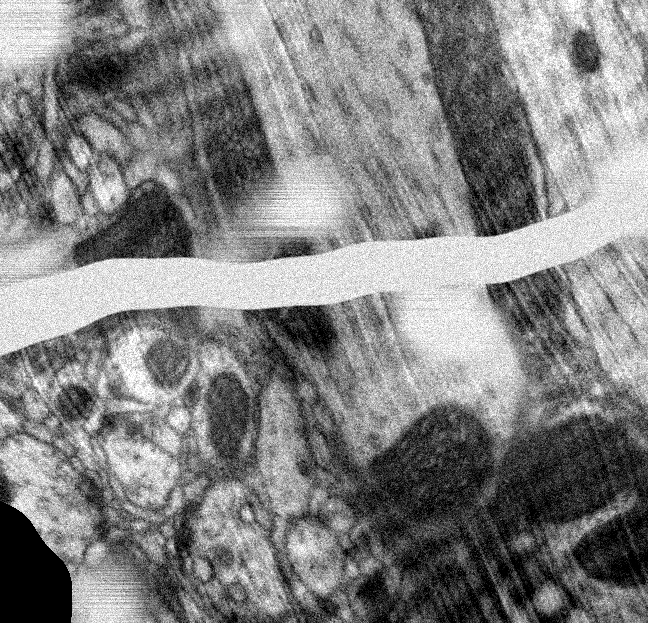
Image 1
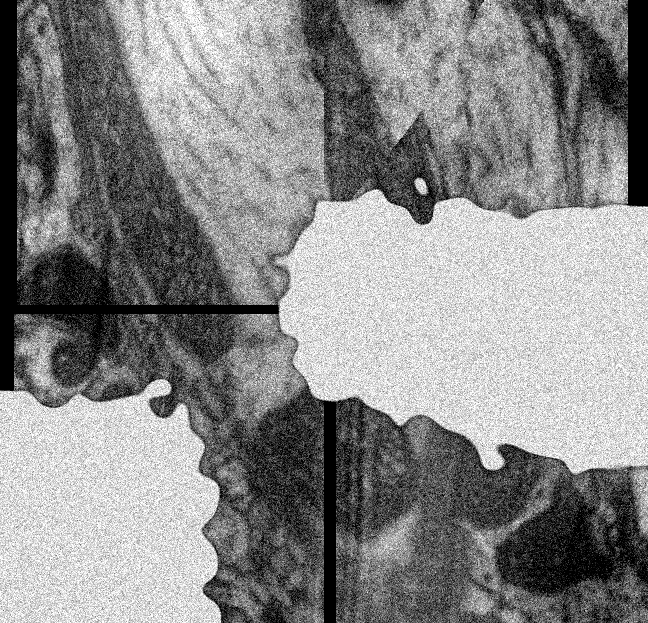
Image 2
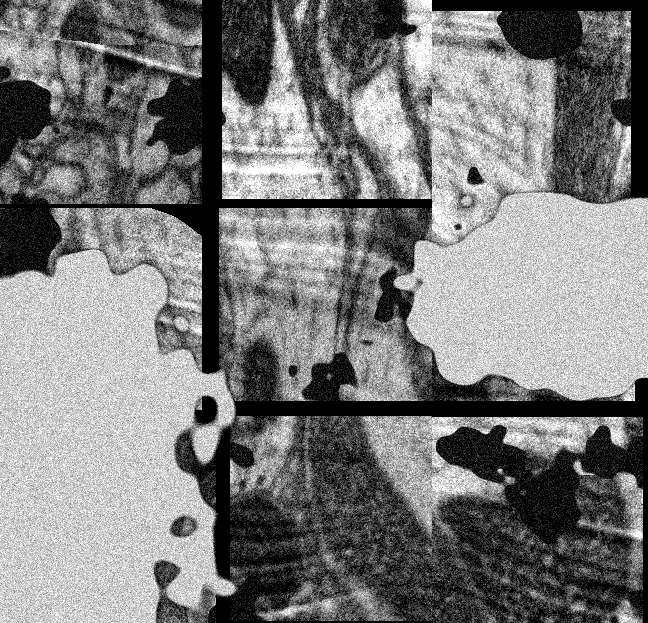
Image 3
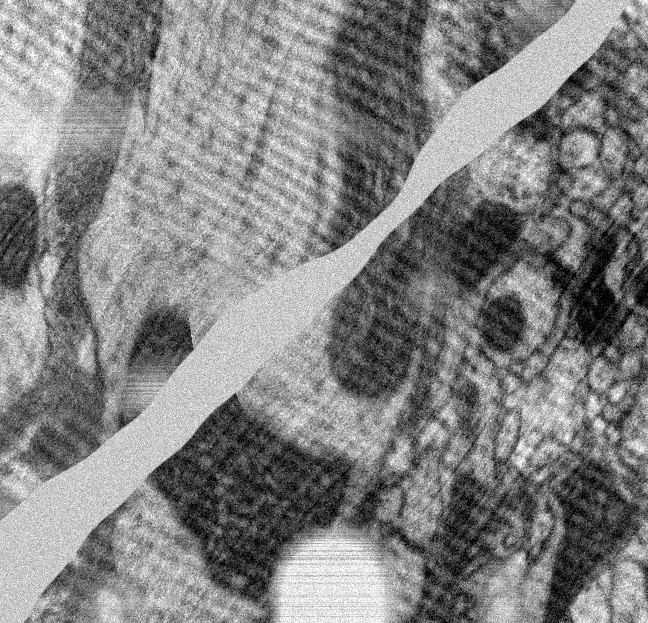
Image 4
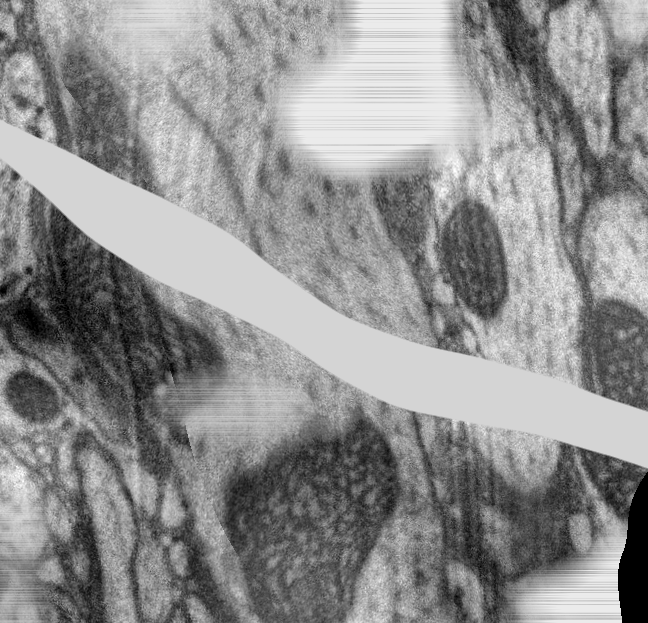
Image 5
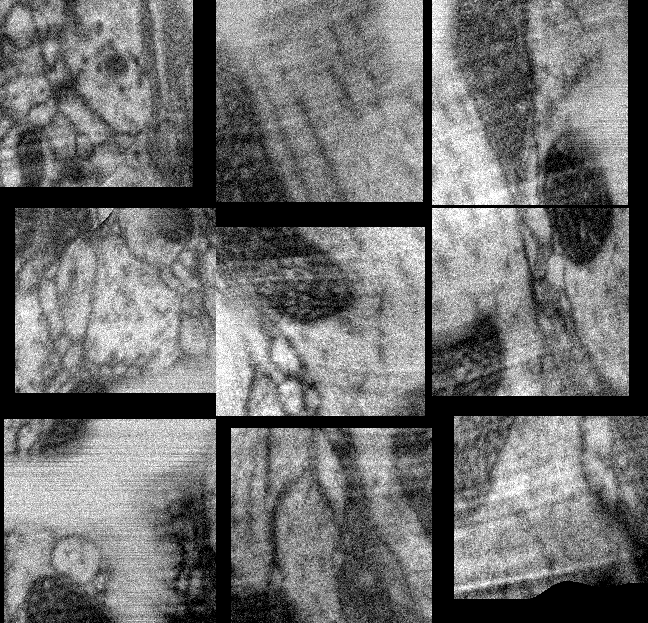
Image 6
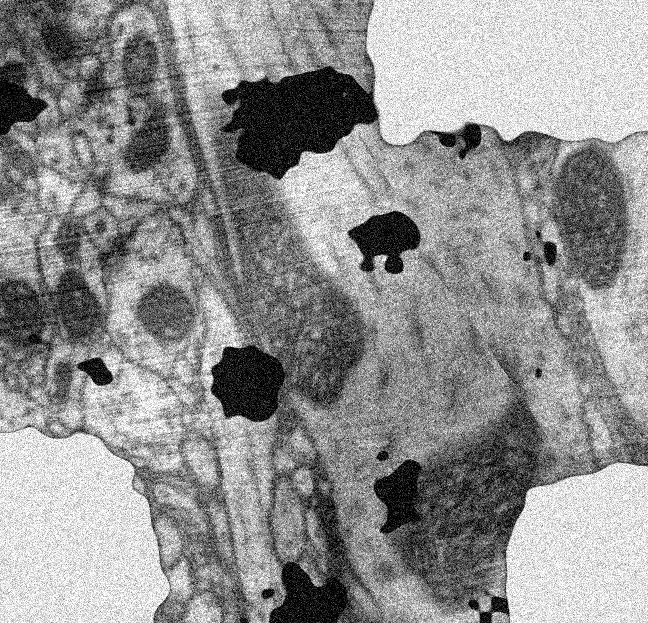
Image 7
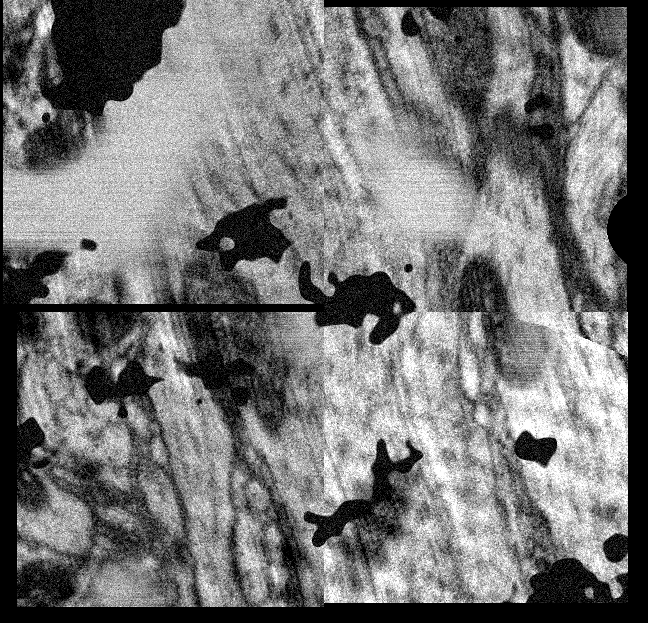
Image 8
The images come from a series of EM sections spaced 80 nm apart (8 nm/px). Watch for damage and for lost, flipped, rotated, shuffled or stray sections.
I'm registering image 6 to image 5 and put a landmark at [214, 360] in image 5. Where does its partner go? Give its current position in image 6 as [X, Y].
[351, 284]

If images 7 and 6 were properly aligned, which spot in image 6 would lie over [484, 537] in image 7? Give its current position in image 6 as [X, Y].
[485, 444]

